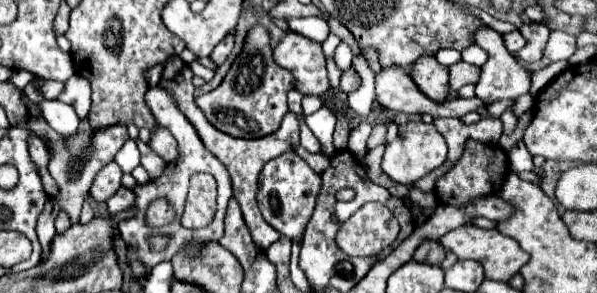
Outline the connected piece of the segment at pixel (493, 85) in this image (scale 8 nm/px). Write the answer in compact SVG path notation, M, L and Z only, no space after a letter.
M482 26L478 32L472 32L474 44L484 48L488 52L488 62L482 66L482 74L475 86L475 96L482 98L484 102L496 102L496 100L517 99L528 92L528 70L522 68L512 54L504 50L502 36L492 30L490 26Z

